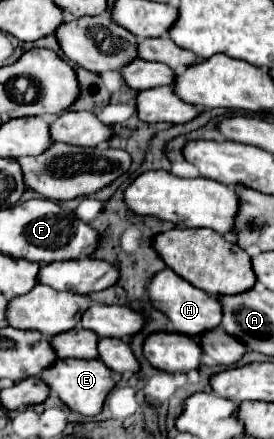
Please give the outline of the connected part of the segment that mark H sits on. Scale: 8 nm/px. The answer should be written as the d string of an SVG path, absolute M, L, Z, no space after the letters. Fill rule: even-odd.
M169 268L157 272L149 280L145 292L147 292L147 298L149 298L151 306L157 308L159 312L163 312L169 318L175 332L193 336L193 334L201 334L201 332L205 332L209 328L221 326L221 306L215 300L215 296L209 296L207 292L191 286L187 280L183 280L181 276L177 276Z

